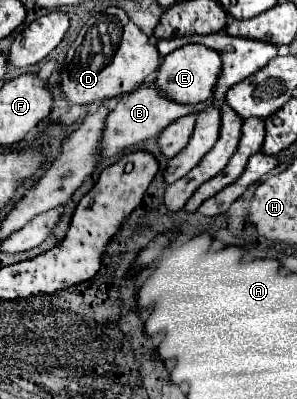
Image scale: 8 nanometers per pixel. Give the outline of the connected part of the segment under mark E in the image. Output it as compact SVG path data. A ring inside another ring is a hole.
M187 44L163 58L155 76L155 86L175 102L197 104L213 96L213 88L217 86L219 76L221 76L221 56L201 44Z

